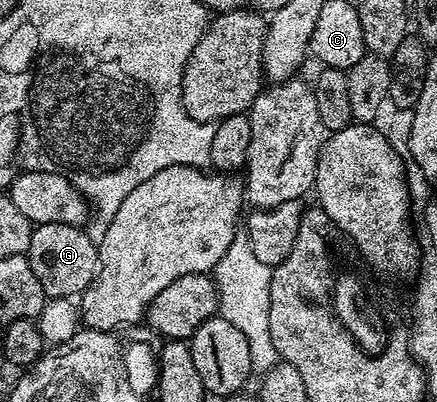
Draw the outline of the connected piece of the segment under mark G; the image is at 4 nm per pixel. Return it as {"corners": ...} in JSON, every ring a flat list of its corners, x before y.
{"corners":[[46,223,35,226,32,230,30,247,27,251,27,259,34,275,38,275,38,283,42,283,42,291,48,299,72,299,84,292,96,279,96,270,100,268,100,250,97,242,78,225,66,223]]}

